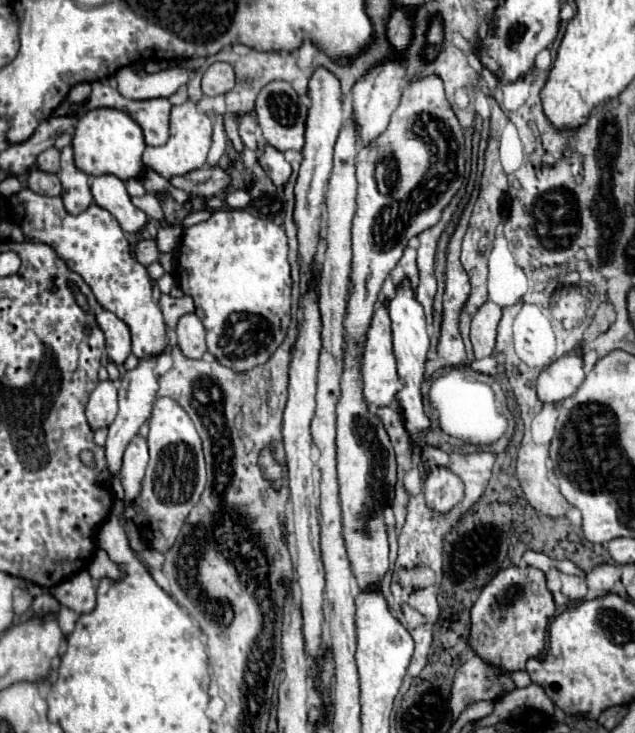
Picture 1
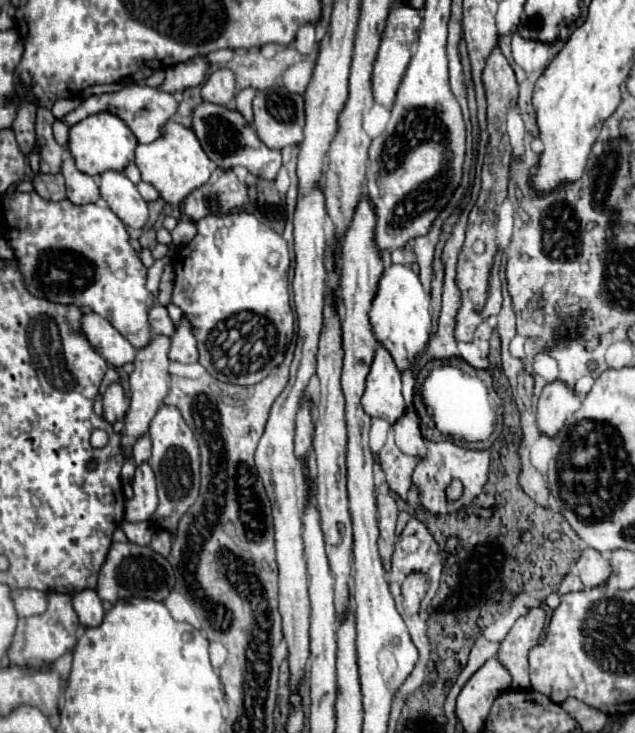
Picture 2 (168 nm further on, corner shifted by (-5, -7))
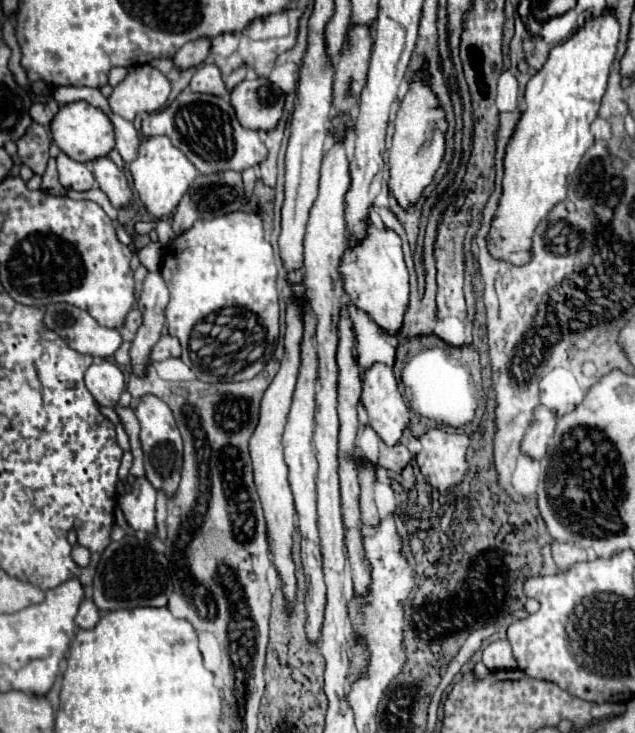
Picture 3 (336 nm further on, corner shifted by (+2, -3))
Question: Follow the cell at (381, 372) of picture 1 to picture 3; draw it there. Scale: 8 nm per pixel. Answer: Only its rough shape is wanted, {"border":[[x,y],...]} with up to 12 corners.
{"border":[[373,364],[361,402],[387,446],[401,442],[407,408],[393,370]]}

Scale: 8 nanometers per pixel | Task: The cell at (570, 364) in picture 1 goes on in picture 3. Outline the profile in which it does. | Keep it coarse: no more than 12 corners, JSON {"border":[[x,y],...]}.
{"border":[[537,406],[533,424],[521,440],[521,452],[541,460],[553,436],[555,414]]}

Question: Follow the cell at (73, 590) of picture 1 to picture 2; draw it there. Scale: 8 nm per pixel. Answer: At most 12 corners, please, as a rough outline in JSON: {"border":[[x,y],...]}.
{"border":[[94,590],[72,596],[86,628],[102,624],[104,606]]}

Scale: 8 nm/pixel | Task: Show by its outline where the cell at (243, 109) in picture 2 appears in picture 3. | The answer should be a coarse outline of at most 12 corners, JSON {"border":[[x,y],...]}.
{"border":[[241,64],[229,74],[227,88],[235,86],[247,76],[247,64]]}

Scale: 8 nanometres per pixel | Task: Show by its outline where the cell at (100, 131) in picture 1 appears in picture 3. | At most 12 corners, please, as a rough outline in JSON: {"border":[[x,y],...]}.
{"border":[[87,102],[59,108],[51,138],[73,160],[107,156],[111,120]]}

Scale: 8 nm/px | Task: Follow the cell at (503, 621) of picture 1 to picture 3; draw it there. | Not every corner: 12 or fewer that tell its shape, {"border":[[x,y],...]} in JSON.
{"border":[[495,640],[483,650],[489,670],[517,666],[507,640]]}

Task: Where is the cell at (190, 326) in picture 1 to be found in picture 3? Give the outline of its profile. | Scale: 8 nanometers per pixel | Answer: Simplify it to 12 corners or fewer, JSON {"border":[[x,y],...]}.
{"border":[[163,336],[151,350],[151,360],[177,358],[181,354],[179,340]]}

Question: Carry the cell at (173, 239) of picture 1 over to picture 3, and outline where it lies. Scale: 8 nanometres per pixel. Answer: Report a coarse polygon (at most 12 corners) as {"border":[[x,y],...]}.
{"border":[[151,242],[137,252],[149,272],[157,272],[163,246]]}

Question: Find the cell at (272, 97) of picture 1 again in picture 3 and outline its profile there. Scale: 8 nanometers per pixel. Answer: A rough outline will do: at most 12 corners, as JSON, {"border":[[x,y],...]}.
{"border":[[267,78],[239,82],[231,106],[245,128],[273,130],[285,92]]}

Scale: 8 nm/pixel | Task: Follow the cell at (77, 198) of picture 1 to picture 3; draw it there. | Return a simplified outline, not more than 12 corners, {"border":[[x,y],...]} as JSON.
{"border":[[59,152],[59,182],[73,190],[91,190],[95,178],[87,164]]}

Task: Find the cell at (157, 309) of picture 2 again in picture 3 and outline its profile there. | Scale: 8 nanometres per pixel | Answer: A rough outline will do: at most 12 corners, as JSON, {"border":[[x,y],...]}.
{"border":[[133,308],[125,316],[125,328],[137,332],[141,326],[141,312]]}

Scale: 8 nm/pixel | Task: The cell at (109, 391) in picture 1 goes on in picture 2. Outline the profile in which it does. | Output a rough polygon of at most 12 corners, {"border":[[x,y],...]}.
{"border":[[122,384],[104,392],[102,418],[110,424],[124,418],[129,408]]}

